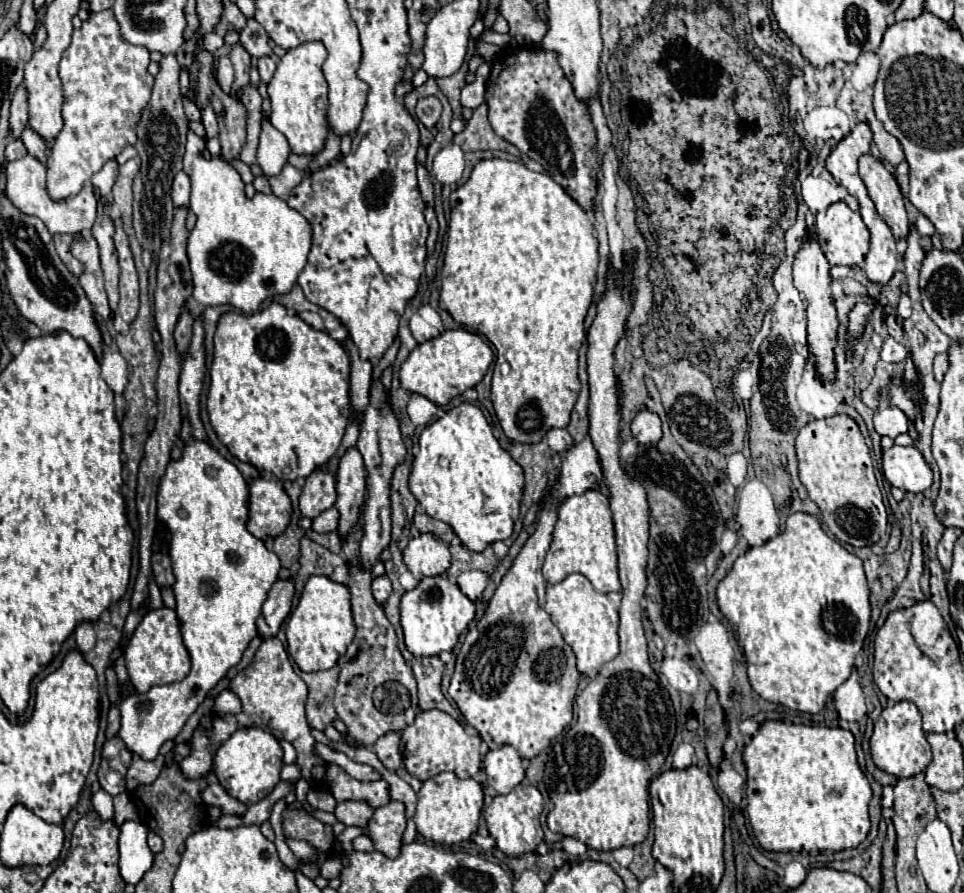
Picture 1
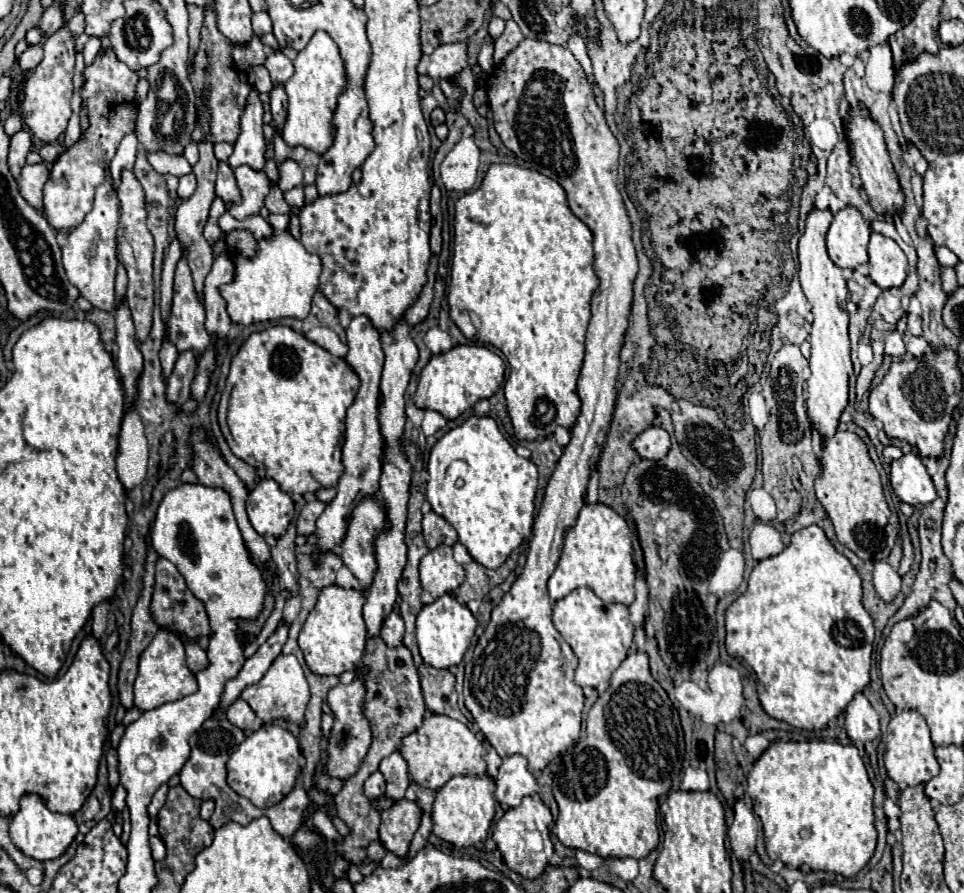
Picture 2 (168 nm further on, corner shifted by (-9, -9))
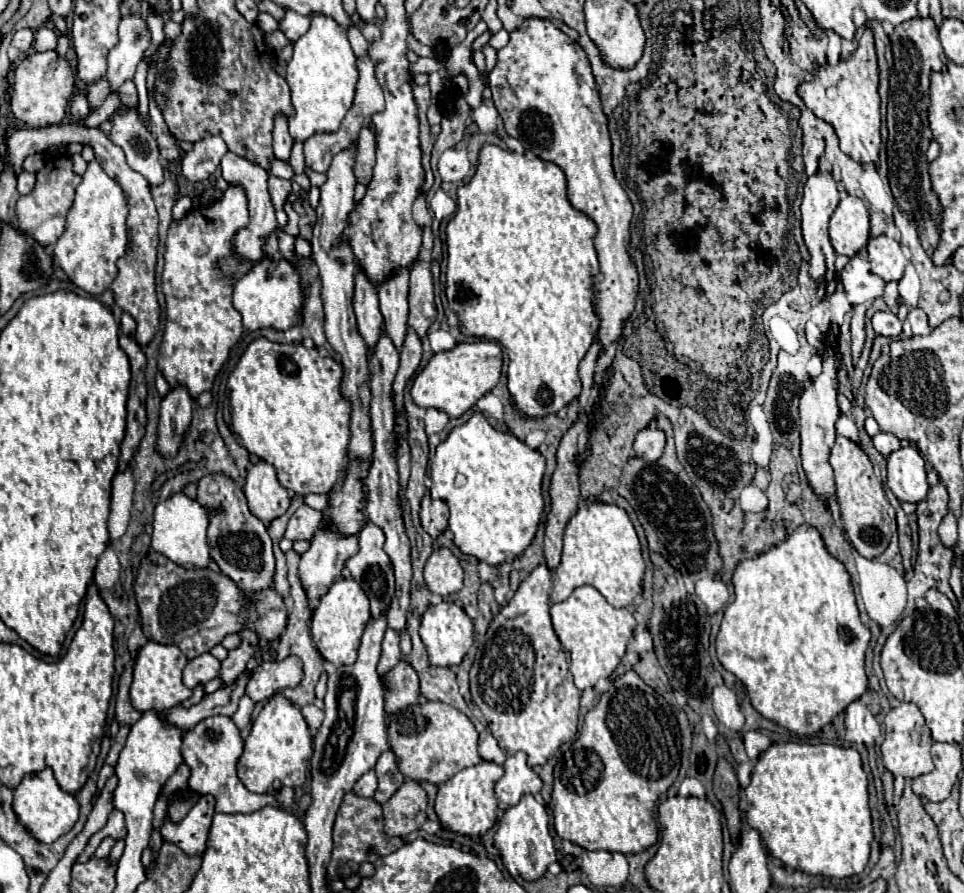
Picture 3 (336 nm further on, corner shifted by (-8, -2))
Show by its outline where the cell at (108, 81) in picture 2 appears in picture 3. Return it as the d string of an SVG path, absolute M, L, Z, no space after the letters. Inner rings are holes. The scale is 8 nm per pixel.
M59 156L53 162L47 162L43 170L37 172L37 184L31 194L21 196L17 202L17 230L29 234L35 242L49 246L55 244L57 238L63 234L65 216L71 208L71 200L75 196L75 188L81 182L81 176L73 172L73 164L69 158Z

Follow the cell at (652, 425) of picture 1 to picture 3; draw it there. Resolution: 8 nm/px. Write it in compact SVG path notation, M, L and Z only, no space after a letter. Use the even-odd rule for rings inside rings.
M645 428L635 438L635 456L643 460L659 460L665 448L665 434L657 428Z

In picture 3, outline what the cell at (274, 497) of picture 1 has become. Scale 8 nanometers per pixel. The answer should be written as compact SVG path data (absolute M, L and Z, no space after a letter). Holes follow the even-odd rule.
M259 460L247 468L247 480L243 492L249 502L249 510L269 524L289 508L289 492L279 484L277 472L265 460Z

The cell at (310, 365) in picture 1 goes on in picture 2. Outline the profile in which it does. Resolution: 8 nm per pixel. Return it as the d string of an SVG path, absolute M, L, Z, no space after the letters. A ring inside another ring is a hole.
M274 325L252 333L242 343L238 353L232 357L228 381L234 383L228 405L228 427L236 443L232 453L238 459L256 469L264 467L266 475L274 479L286 493L316 493L320 487L334 487L338 483L340 475L344 473L344 417L360 385L358 375L350 369L346 359L334 357L286 325Z

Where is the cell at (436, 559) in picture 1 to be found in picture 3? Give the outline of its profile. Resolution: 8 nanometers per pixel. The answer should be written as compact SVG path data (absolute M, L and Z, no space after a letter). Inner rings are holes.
M439 548L429 556L423 576L429 590L439 596L449 596L463 588L463 568L449 548Z

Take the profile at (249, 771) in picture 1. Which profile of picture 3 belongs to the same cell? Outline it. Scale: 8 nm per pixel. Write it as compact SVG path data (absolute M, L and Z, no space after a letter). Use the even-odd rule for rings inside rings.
M281 692L275 694L257 720L251 726L251 734L245 740L243 756L237 764L237 774L247 790L257 794L275 794L281 786L303 786L309 772L309 760L313 756L313 736L301 714L301 708L291 704Z

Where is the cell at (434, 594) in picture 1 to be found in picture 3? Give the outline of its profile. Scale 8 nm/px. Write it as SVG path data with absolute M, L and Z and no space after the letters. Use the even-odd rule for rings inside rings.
M441 602L437 606L427 608L427 612L421 618L419 634L423 644L427 646L429 662L433 666L455 666L461 664L461 660L473 644L473 620L455 602Z

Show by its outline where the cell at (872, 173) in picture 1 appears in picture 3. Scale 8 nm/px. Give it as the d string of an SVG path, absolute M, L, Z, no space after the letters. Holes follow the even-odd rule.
M867 26L865 34L859 40L857 50L849 56L849 60L839 60L835 66L821 64L815 68L813 78L809 82L799 84L797 94L803 98L807 108L821 120L829 122L841 142L841 150L849 154L857 162L873 162L879 160L879 144L881 144L881 118L879 118L879 68L877 54L873 42L873 30Z

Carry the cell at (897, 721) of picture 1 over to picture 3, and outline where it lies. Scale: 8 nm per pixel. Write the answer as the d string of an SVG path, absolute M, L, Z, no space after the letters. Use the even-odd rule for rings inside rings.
M901 702L897 708L889 710L889 714L885 716L885 742L881 746L881 754L883 754L883 764L891 774L915 778L931 772L935 768L929 752L931 744L933 744L931 730L927 728L925 718L915 704Z

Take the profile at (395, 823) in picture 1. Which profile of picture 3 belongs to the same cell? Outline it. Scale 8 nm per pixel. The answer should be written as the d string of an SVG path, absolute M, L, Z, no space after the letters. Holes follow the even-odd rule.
M405 780L405 784L383 804L385 832L389 836L405 838L417 832L425 822L427 814L427 794L415 780Z

